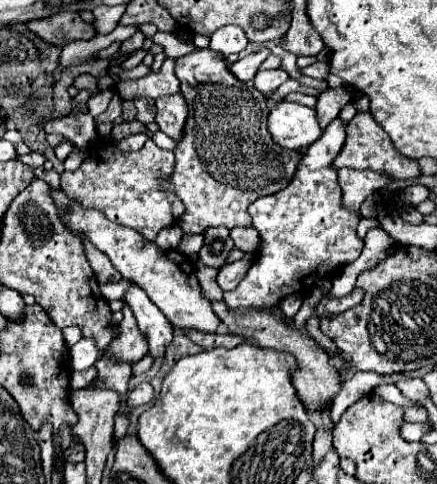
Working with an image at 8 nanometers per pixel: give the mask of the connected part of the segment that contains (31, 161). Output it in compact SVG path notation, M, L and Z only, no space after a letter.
M30 152L30 154L24 154L24 156L16 156L16 160L28 164L30 168L38 168L38 166L44 166L44 156L38 154L38 152Z

